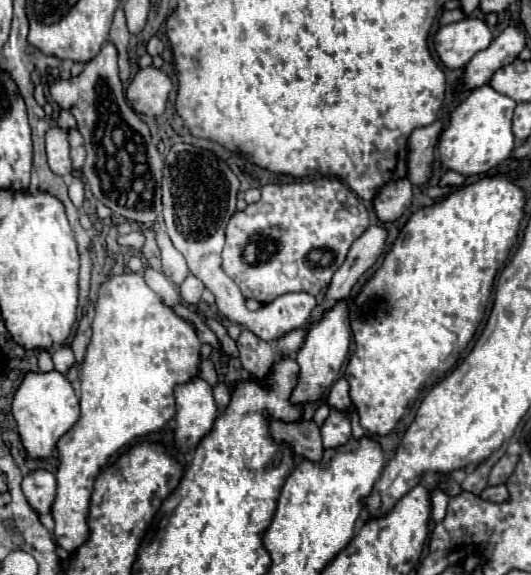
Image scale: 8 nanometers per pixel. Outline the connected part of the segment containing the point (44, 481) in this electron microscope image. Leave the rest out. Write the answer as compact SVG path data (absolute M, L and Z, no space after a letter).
M35 470L23 478L23 494L29 506L39 514L51 514L51 504L55 502L57 480L47 470Z

